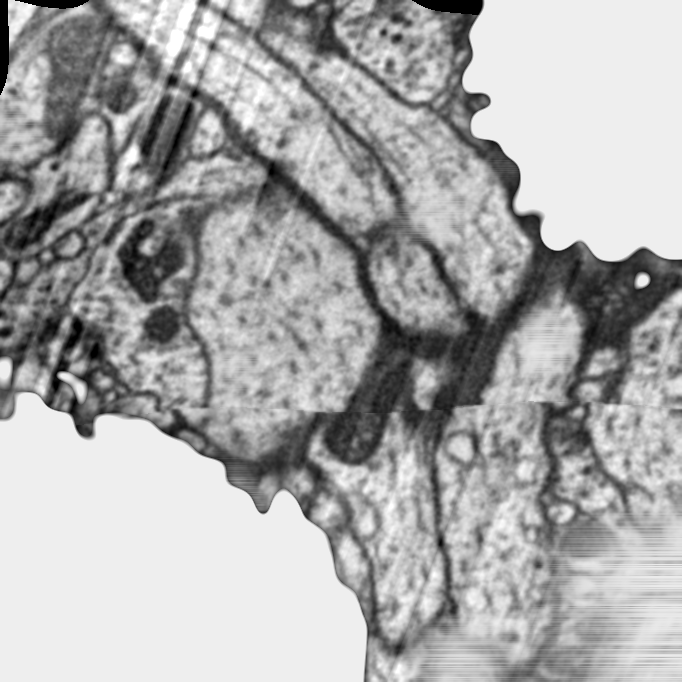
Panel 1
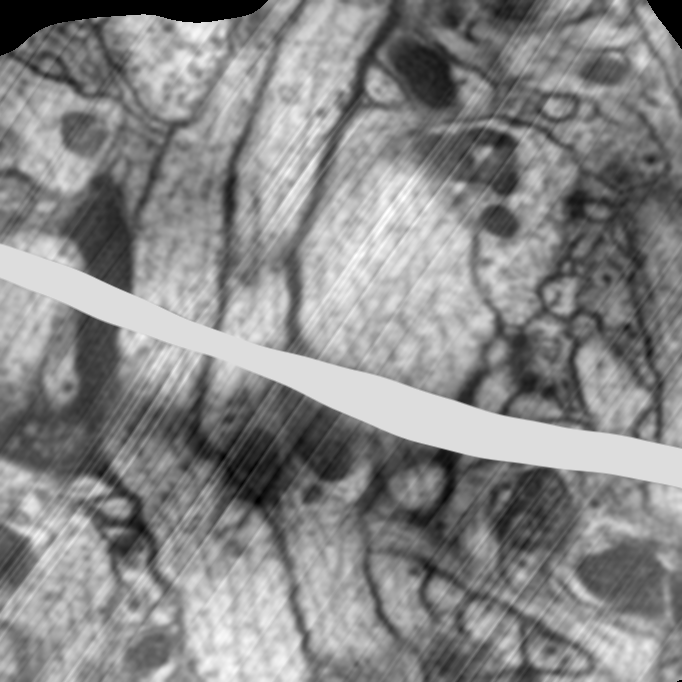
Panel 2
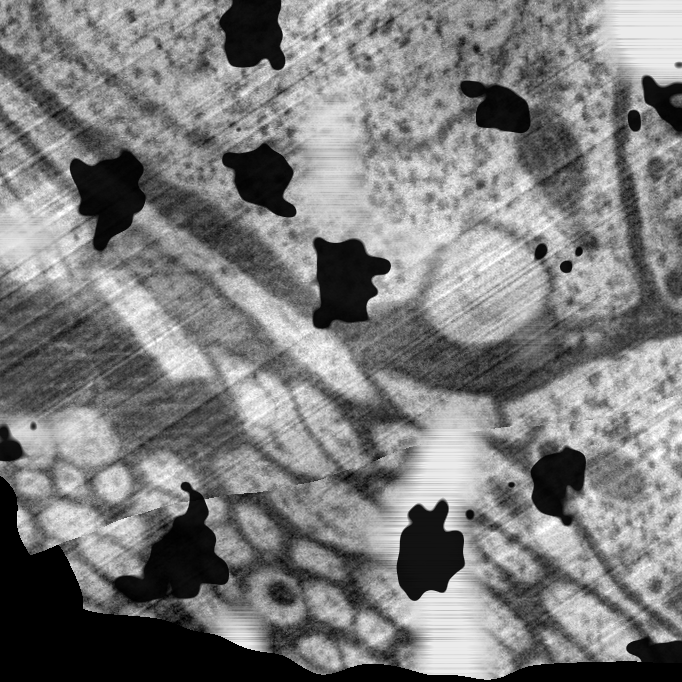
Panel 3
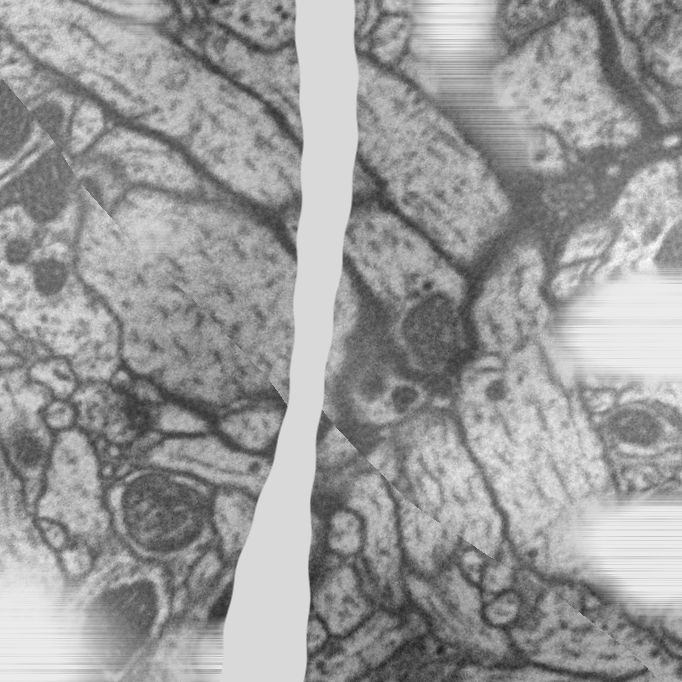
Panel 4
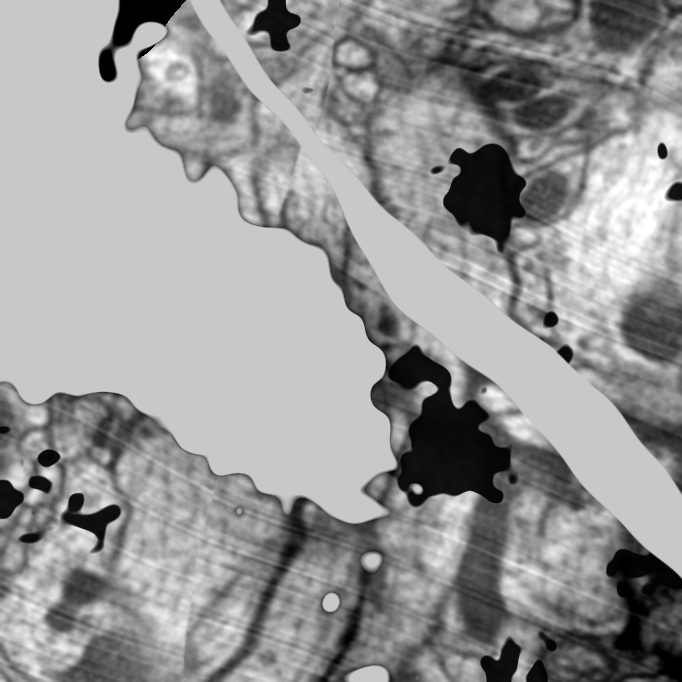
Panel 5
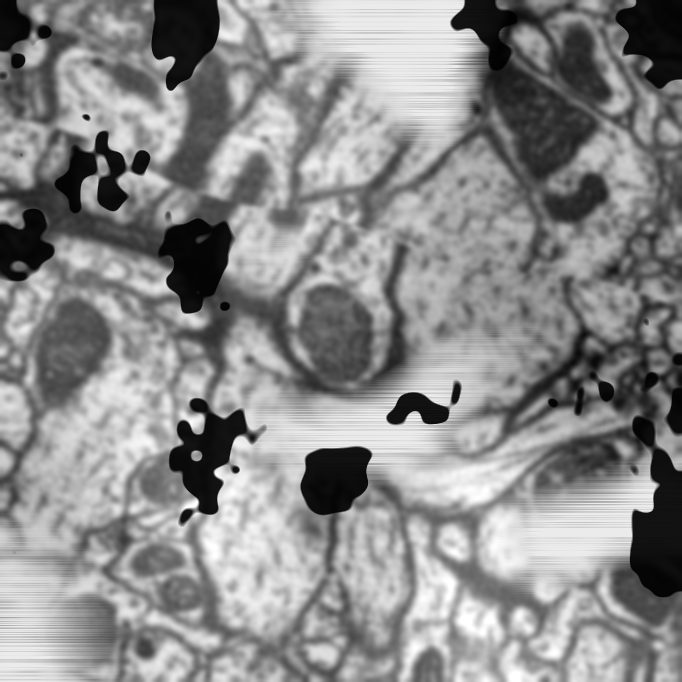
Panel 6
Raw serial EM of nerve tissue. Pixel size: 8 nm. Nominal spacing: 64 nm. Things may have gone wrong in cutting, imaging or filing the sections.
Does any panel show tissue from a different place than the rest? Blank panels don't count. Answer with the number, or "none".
3

